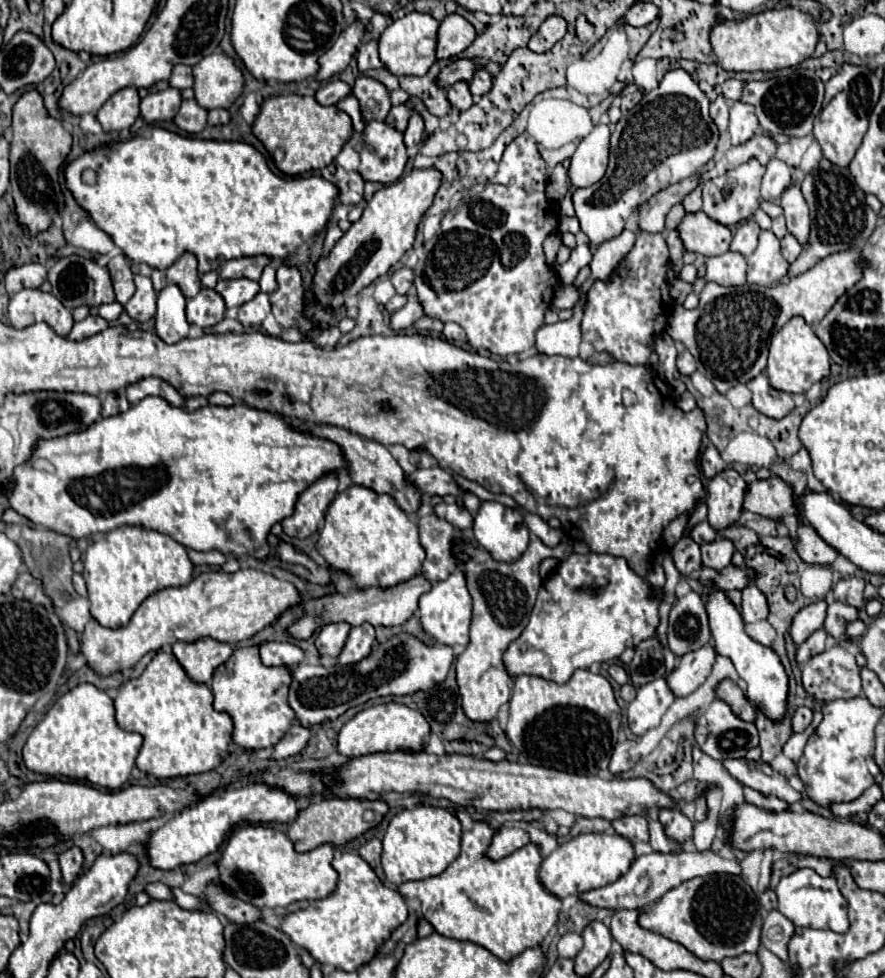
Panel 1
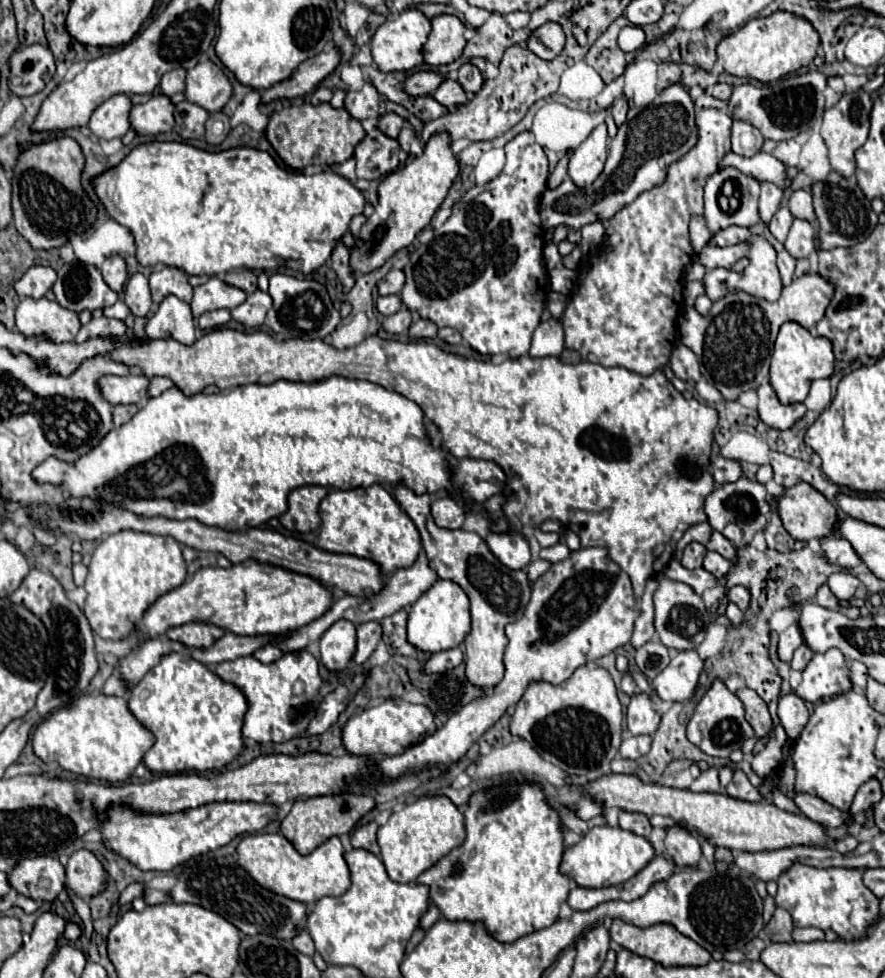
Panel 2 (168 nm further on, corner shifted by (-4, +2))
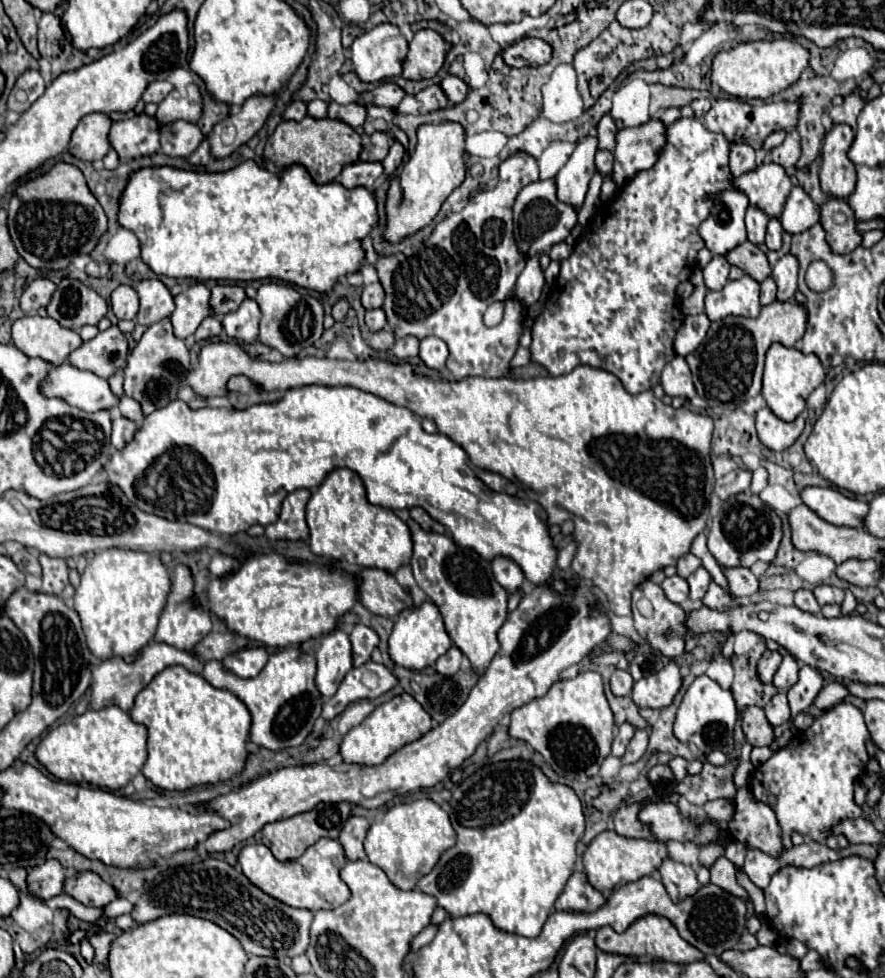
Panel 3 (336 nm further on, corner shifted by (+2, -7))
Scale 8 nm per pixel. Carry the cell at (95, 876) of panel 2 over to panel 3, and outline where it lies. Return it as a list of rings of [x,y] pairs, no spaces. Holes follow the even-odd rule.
[[[81,872],[73,878],[67,878],[65,892],[89,908],[107,906],[109,902],[113,902],[119,896],[111,884],[103,882],[93,872]]]

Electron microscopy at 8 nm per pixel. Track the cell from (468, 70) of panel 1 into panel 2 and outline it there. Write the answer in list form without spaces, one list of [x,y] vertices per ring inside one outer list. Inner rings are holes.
[[[421,71],[415,73],[411,77],[407,77],[405,81],[405,91],[409,95],[427,95],[431,91],[435,91],[435,87],[439,87],[439,83],[445,81],[445,75],[437,73],[437,71]]]

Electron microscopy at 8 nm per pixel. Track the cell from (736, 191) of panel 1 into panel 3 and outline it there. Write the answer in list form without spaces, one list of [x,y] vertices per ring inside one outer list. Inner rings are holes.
[[[725,190],[715,200],[709,218],[699,226],[699,234],[713,254],[725,256],[731,248],[747,240],[743,222],[747,206],[749,200],[739,190]]]

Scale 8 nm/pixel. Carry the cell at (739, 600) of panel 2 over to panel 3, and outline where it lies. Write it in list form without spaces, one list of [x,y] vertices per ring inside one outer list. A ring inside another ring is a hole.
[[[711,582],[707,594],[703,596],[703,604],[707,608],[713,608],[713,610],[723,610],[723,608],[731,606],[731,596],[729,596],[729,592],[725,588],[721,588],[715,582]]]

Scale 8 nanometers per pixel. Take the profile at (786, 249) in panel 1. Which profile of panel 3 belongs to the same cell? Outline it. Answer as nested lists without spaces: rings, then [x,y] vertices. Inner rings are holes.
[[[767,278],[765,282],[761,282],[761,304],[771,304],[777,296],[777,286],[773,278]]]

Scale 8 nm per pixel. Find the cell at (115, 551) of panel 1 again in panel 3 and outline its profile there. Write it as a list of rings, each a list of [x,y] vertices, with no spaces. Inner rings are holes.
[[[109,548],[95,554],[75,590],[75,610],[81,618],[89,650],[99,660],[109,660],[113,656],[137,660],[137,652],[155,636],[169,588],[169,574],[157,554],[149,556],[145,552],[121,548]]]

